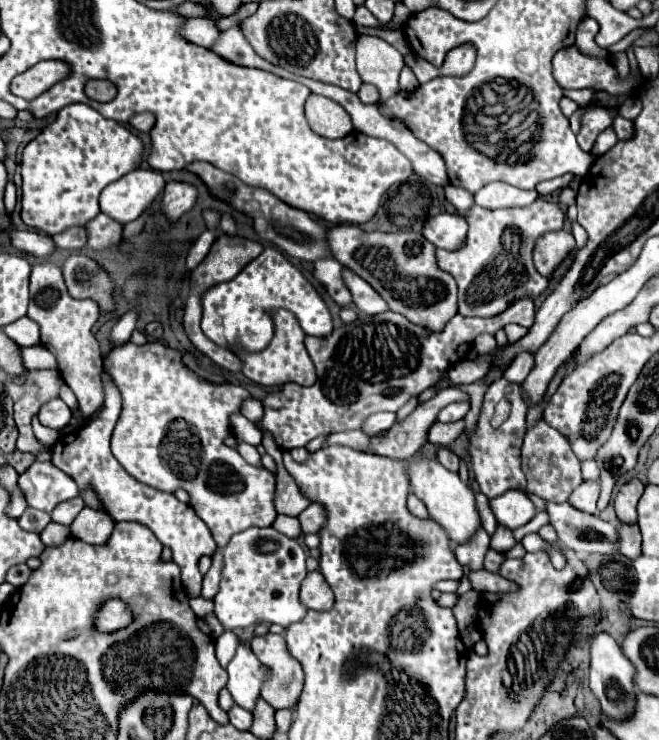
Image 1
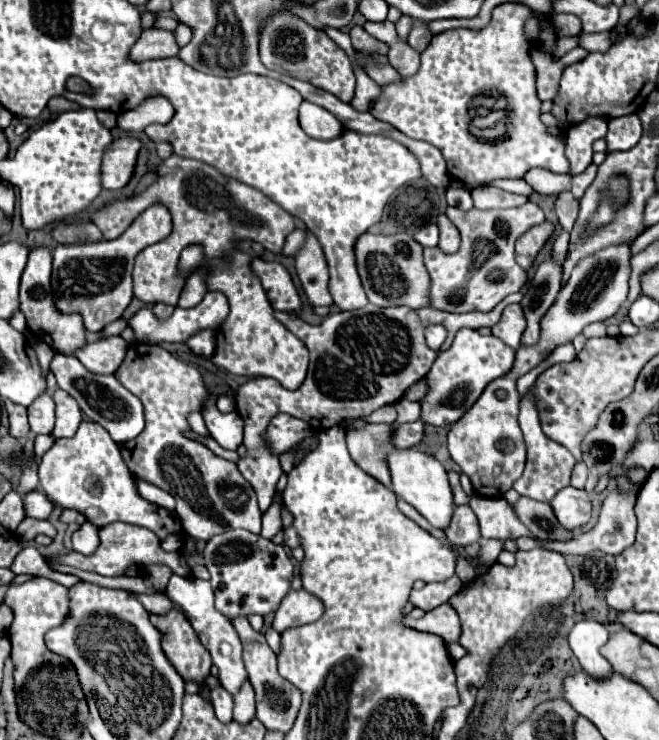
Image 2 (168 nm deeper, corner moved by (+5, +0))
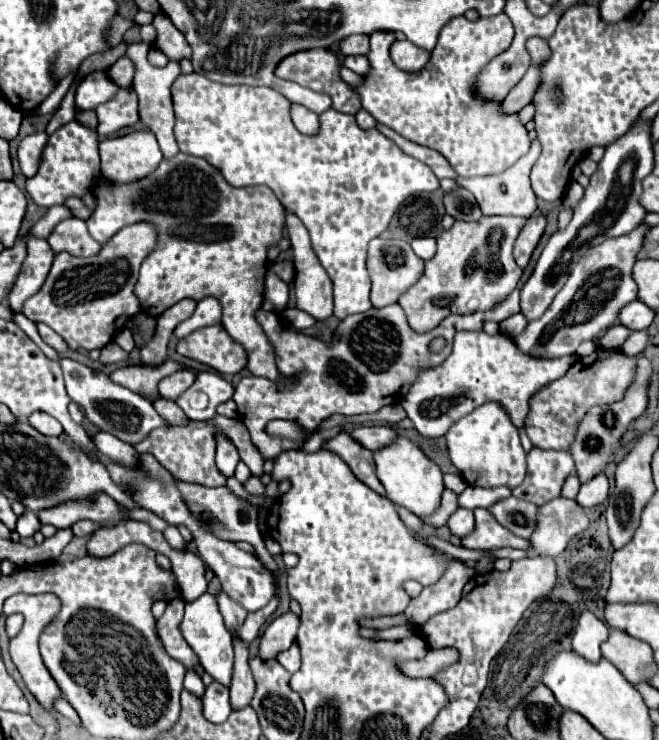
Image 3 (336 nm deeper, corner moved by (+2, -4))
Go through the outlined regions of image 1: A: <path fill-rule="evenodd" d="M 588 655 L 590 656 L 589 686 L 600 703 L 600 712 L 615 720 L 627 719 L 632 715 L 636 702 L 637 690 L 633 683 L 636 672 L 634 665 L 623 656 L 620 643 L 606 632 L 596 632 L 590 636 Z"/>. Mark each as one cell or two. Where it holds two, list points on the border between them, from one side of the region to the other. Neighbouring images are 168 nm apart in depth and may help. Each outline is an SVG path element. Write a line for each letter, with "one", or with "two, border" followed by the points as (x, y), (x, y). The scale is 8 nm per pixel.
A: one

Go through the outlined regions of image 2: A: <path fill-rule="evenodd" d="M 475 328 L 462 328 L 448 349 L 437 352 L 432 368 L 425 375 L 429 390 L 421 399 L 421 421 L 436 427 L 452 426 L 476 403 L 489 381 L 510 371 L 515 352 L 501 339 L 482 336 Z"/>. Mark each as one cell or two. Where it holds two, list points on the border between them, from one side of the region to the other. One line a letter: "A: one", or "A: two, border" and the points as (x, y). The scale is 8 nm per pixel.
A: one

